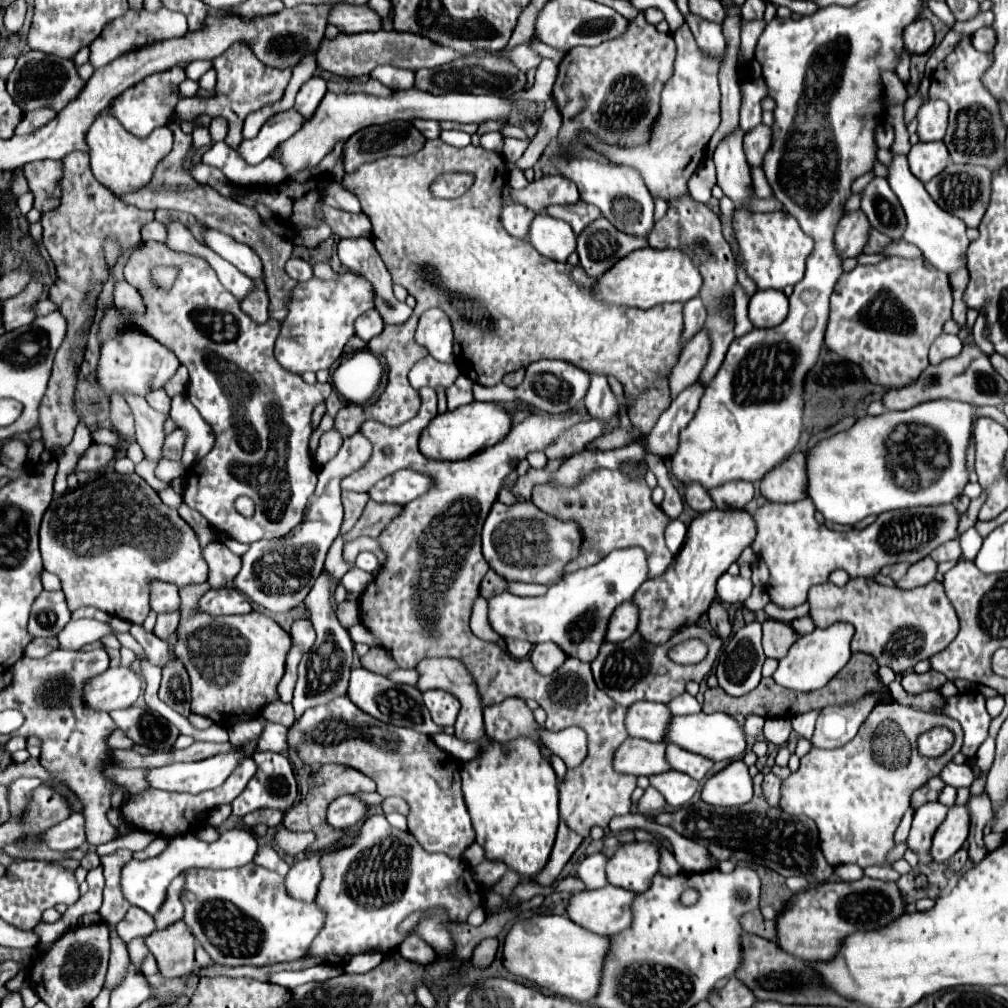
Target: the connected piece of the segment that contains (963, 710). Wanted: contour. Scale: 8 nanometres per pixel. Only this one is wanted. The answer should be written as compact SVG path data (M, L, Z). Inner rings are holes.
M979 690L959 692L957 696L947 700L945 714L955 718L965 732L965 742L961 748L965 758L975 758L979 746L987 738L991 722L991 716L985 710L985 696Z

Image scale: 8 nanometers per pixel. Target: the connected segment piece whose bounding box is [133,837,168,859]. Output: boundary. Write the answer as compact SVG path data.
M158 837L151 844L148 848L138 853L134 853L133 857L138 859L145 859L145 858L152 858L159 855L165 848L167 847L168 841L164 838Z

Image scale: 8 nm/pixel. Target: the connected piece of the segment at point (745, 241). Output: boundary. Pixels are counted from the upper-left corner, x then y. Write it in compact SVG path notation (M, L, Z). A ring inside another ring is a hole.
M735 210L731 218L733 236L739 248L741 268L755 282L759 290L775 288L783 290L785 286L795 286L805 272L805 260L813 250L813 240L801 230L799 222L785 212L765 212L755 214L747 210Z

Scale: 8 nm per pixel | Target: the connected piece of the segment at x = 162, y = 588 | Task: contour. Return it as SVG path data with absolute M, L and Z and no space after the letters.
M151 580L149 590L151 590L151 610L155 610L157 614L179 608L181 600L175 584L163 580Z

